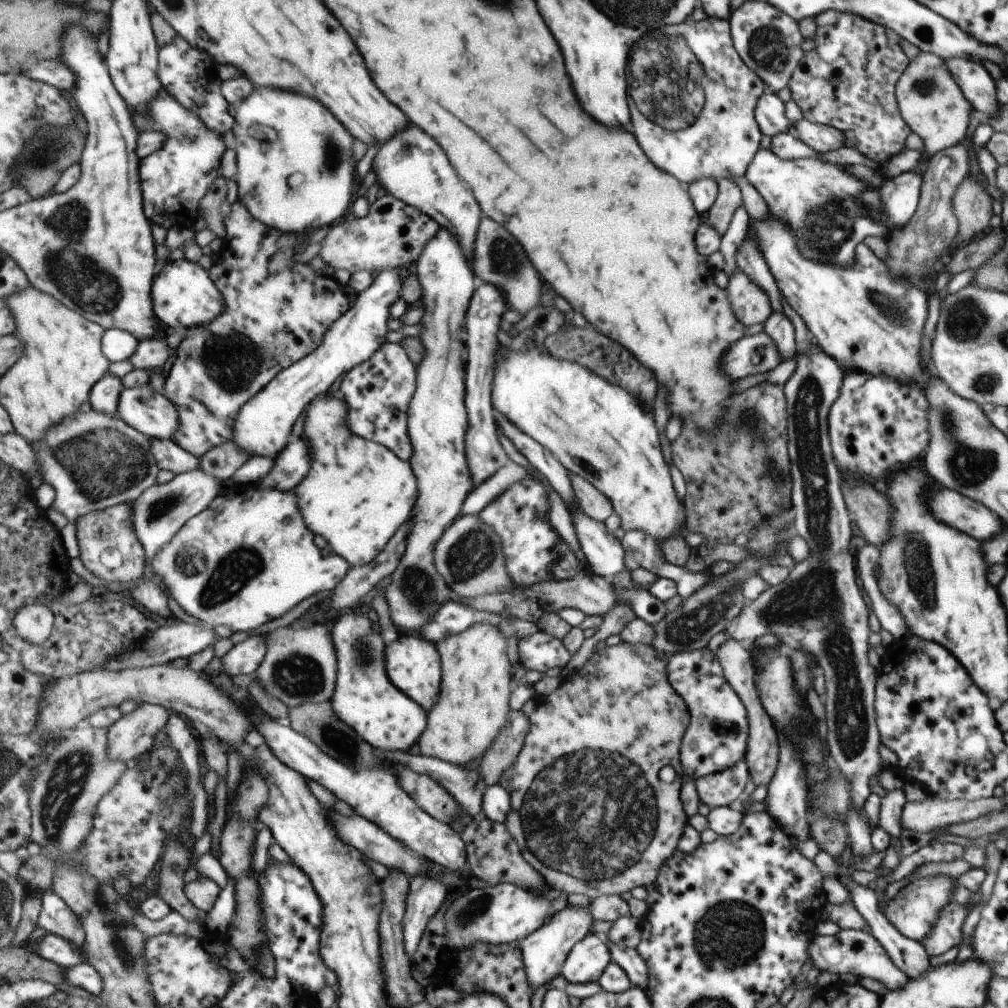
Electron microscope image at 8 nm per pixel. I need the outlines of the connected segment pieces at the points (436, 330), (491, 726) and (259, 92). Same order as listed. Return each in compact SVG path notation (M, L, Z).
M439 227L438 230L439 232L437 232L436 236L427 242L422 254L418 258L417 262L415 262L415 265L411 270L416 275L417 281L419 282L419 285L422 289L420 306L424 311L424 315L419 322L419 324L422 326L422 332L419 334L418 338L421 342L421 345L425 346L425 356L423 356L423 360L419 362L419 365L414 368L415 385L412 395L413 398L411 398L406 411L406 432L412 449L412 457L409 458L408 464L411 464L411 470L413 470L415 482L417 482L417 495L413 512L411 512L411 516L409 516L409 519L412 520L412 530L406 539L405 553L401 556L397 569L390 575L391 584L389 584L387 589L384 590L385 600L387 601L387 605L389 607L389 610L387 610L387 614L385 615L386 620L388 622L393 622L393 626L395 626L395 628L397 628L401 634L409 635L411 637L416 636L416 631L418 629L424 629L424 625L430 620L432 615L436 613L441 605L449 600L449 596L447 596L447 586L441 579L441 576L439 576L439 574L436 572L435 562L433 562L433 558L435 557L435 545L437 540L441 537L441 534L444 532L445 526L449 526L449 524L451 524L453 520L457 518L457 514L460 513L463 503L465 502L465 498L468 497L469 492L471 492L473 490L473 486L475 486L475 483L473 483L471 480L471 470L469 470L467 462L467 450L465 450L465 434L467 434L467 428L469 426L469 422L467 420L467 410L465 410L464 406L465 359L463 354L459 356L459 350L461 350L461 342L459 342L459 338L457 338L457 334L459 334L459 328L461 328L461 320L463 320L463 314L466 314L465 308L467 308L467 304L470 304L469 298L472 298L471 294L474 294L473 290L475 290L475 284L473 284L471 262L469 262L469 258L466 258L465 251L460 248L460 243L457 243L456 238L453 234L451 234L449 230L442 227Z
M488 623L477 624L455 637L434 644L440 659L440 686L437 701L429 710L428 729L421 734L415 753L435 757L457 767L475 764L493 743L497 734L505 727L509 708L510 665L505 658L506 642L501 631Z
M261 86L236 107L236 126L232 132L237 138L239 160L234 178L241 188L241 201L254 218L284 234L307 235L318 229L329 229L348 216L353 138L319 100L299 92Z

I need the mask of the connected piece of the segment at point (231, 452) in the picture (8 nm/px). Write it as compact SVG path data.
M233 440L214 447L200 457L199 469L223 481L232 479L235 472L244 466L250 454Z

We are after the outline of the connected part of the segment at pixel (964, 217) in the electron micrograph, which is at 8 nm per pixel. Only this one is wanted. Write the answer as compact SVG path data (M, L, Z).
M964 178L952 196L952 210L959 223L959 235L953 242L953 249L961 242L970 240L987 228L991 218L991 197L981 186L981 178Z

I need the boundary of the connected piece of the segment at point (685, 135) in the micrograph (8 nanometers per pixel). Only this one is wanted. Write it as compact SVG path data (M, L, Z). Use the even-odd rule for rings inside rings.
M707 17L695 22L687 18L679 25L661 28L661 34L663 38L653 30L645 34L645 42L633 46L633 62L629 62L629 74L625 74L629 82L627 106L631 112L633 138L637 138L641 150L645 150L661 170L669 170L673 178L687 185L699 178L733 180L745 176L749 162L760 148L761 134L773 138L791 128L791 122L784 116L784 102L775 92L767 90L763 80L737 55L727 19Z

